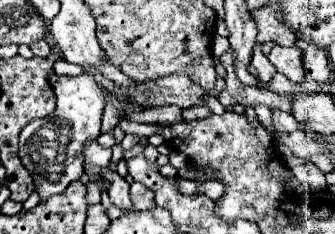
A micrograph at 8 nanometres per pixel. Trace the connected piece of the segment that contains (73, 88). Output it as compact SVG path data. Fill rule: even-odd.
M61 76L52 85L56 96L56 110L40 120L32 120L20 132L20 160L32 174L42 202L52 194L62 194L68 184L80 180L84 174L84 142L100 134L100 118L106 104L104 88L92 76Z

